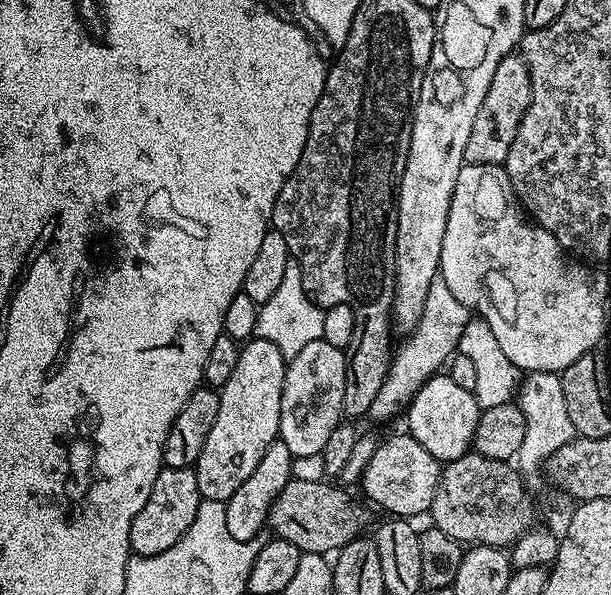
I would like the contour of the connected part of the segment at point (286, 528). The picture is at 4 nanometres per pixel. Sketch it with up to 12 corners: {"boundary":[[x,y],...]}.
{"boundary":[[296,476],[267,516],[300,553],[334,554],[368,506],[330,480]]}

